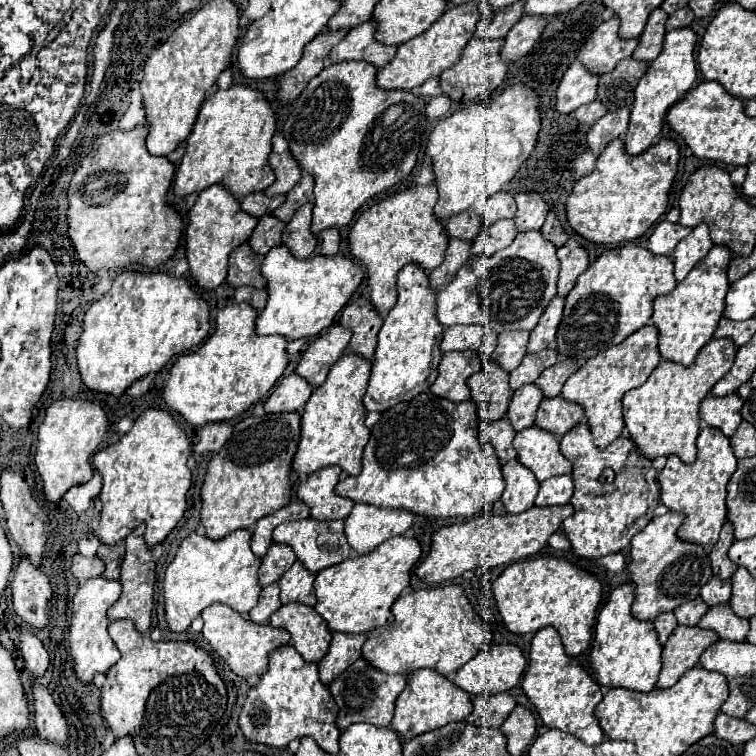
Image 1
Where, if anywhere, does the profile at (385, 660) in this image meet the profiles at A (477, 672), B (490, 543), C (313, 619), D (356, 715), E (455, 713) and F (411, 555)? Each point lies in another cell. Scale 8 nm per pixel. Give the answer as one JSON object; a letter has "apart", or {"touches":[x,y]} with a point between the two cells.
{"A":{"touches":[466,662]},"B":{"touches":[439,585]},"C":"apart","D":{"touches":[381,670]},"E":{"touches":[431,669]},"F":{"touches":[391,613]}}

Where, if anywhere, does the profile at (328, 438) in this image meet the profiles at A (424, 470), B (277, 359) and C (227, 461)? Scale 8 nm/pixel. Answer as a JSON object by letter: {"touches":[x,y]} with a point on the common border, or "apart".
{"A":{"touches":[362,455]},"B":"apart","C":{"touches":[297,444]}}

